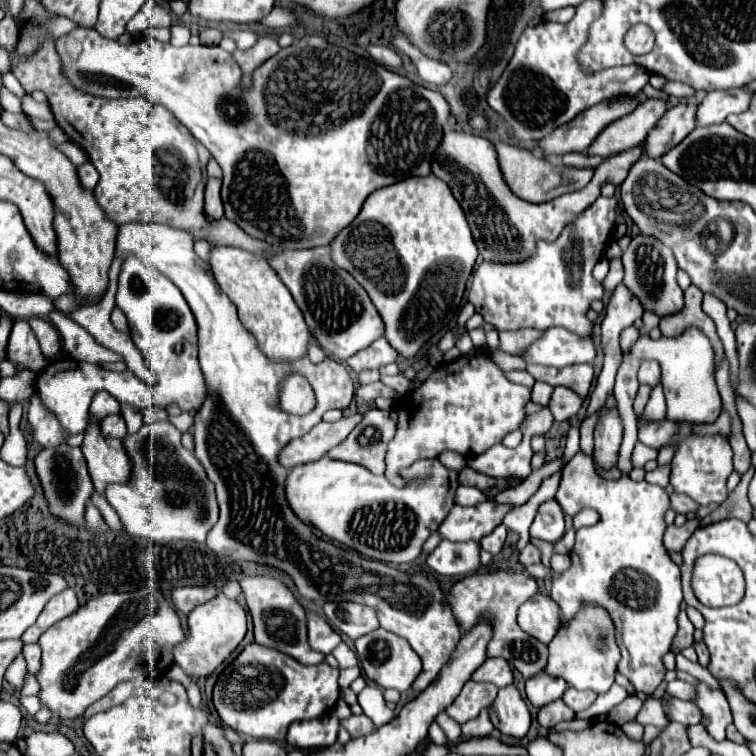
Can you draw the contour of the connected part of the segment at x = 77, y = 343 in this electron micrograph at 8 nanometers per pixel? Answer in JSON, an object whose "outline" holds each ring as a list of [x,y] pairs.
{"outline":[[[58,309],[48,313],[50,321],[56,325],[64,339],[64,351],[70,351],[72,359],[80,361],[90,361],[90,363],[101,365],[103,363],[113,363],[122,361],[122,357],[102,345],[96,343],[96,339],[78,323],[74,323],[70,317],[62,317]]]}

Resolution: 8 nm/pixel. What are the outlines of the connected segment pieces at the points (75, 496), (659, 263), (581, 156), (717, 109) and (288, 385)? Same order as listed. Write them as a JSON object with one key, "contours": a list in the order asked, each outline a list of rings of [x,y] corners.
{"contours":[[[[60,443],[56,447],[46,447],[34,457],[36,475],[40,479],[44,497],[48,501],[48,509],[54,517],[60,517],[66,523],[86,523],[84,513],[86,505],[92,497],[92,481],[86,469],[86,461],[82,459],[80,447],[70,447],[68,443]]],[[[638,235],[632,239],[630,247],[624,251],[622,263],[624,263],[624,271],[626,271],[624,285],[640,301],[644,311],[656,313],[658,317],[668,317],[668,315],[680,313],[680,309],[684,307],[684,293],[676,283],[676,271],[678,271],[676,259],[672,257],[672,251],[666,245],[662,245],[654,237]]],[[[566,153],[562,155],[562,161],[566,165],[576,165],[576,167],[596,167],[596,157],[586,155],[586,153]]],[[[748,87],[710,91],[698,105],[698,125],[716,125],[722,123],[730,113],[744,113],[744,109],[750,105],[750,99],[752,91]]],[[[290,375],[284,379],[280,405],[290,413],[308,413],[314,407],[314,393],[308,381],[300,375]]]]}

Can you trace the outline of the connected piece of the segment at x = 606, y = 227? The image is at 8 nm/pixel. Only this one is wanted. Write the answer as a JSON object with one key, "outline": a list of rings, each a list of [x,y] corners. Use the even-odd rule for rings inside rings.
{"outline":[[[598,197],[578,219],[564,227],[560,237],[552,243],[536,241],[536,251],[528,261],[520,263],[490,263],[482,261],[472,275],[472,287],[468,301],[476,307],[476,313],[492,323],[498,331],[510,329],[548,329],[554,325],[566,327],[578,335],[590,337],[592,323],[586,319],[586,311],[594,299],[602,299],[604,287],[592,277],[594,265],[604,259],[615,228],[618,199]]]}

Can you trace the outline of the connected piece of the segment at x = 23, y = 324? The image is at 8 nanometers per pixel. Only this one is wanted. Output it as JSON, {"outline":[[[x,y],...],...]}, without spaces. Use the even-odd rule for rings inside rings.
{"outline":[[[18,319],[12,327],[12,333],[8,339],[8,361],[16,363],[22,369],[24,367],[32,369],[34,373],[42,371],[48,365],[46,357],[40,351],[36,335],[32,333],[28,321],[24,319]]]}

